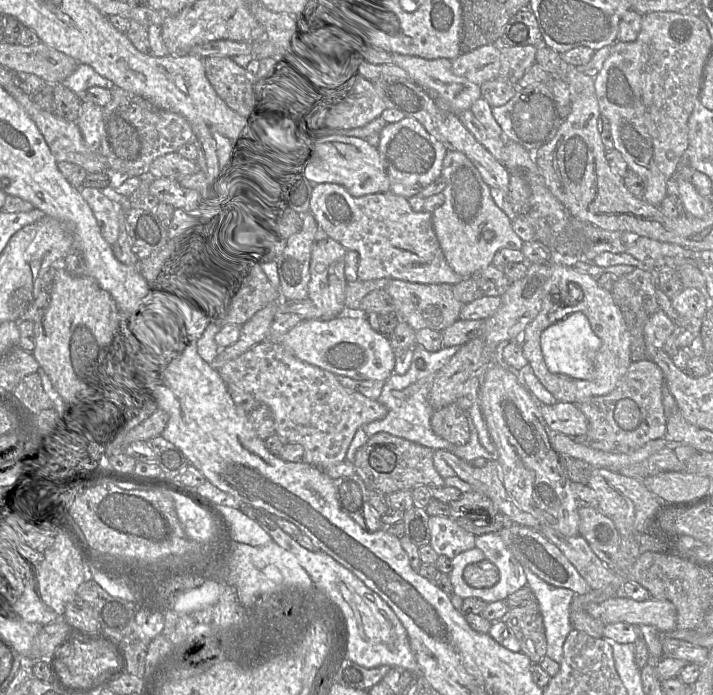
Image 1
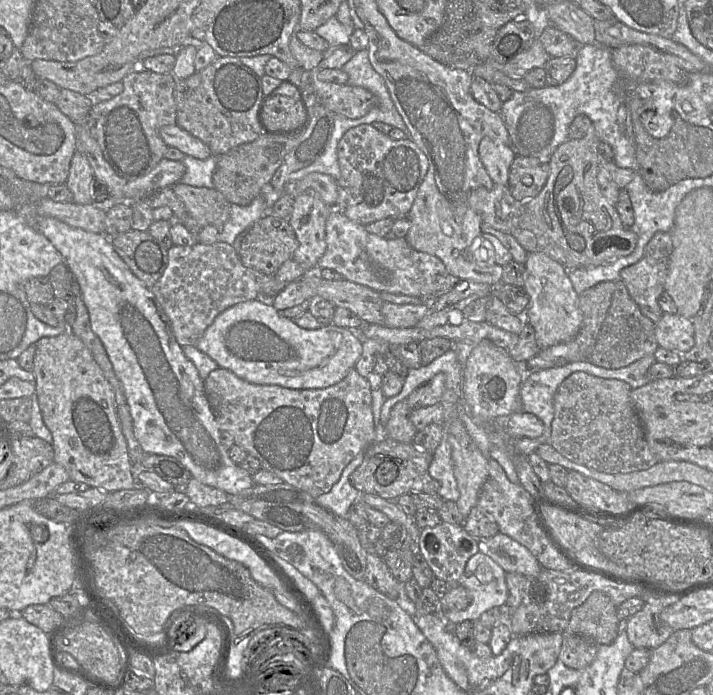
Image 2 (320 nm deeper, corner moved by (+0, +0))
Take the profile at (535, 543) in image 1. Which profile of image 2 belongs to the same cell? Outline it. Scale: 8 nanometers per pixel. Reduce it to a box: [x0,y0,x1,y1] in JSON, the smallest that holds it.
[479,533,542,577]

